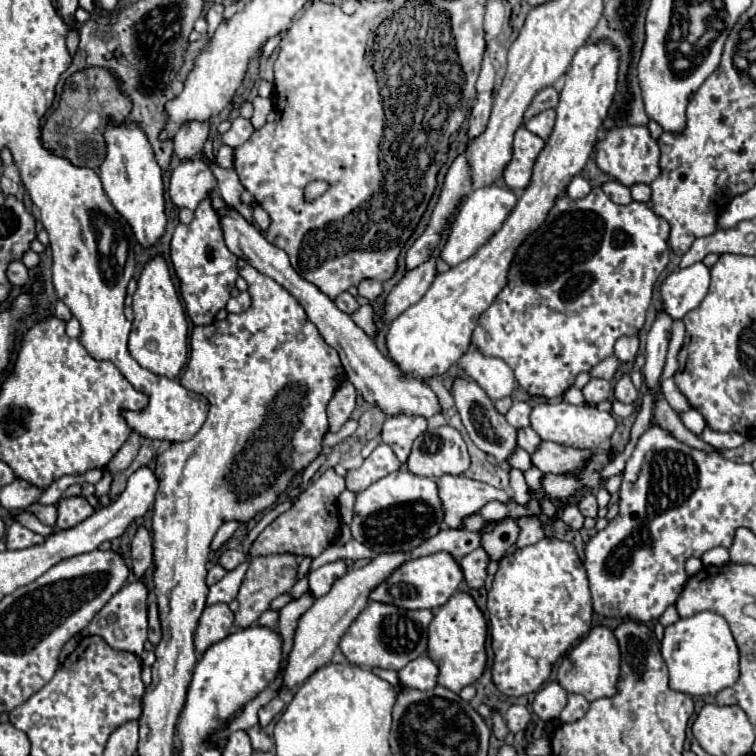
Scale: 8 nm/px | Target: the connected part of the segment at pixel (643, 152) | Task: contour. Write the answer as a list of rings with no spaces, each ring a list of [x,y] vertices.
[[[616,127],[616,129],[610,129],[606,133],[606,139],[598,141],[596,149],[598,149],[596,151],[598,167],[604,173],[618,179],[626,187],[632,187],[634,183],[650,185],[660,173],[660,165],[658,165],[660,149],[658,149],[658,143],[650,137],[648,127]]]

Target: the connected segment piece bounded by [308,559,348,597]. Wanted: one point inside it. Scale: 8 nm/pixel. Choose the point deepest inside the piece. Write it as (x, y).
(321, 580)

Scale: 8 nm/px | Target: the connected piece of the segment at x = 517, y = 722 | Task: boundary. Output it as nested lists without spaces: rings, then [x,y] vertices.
[[[512,705],[512,707],[506,711],[504,719],[506,719],[508,729],[510,729],[512,733],[518,733],[518,731],[524,731],[524,729],[526,729],[526,725],[528,725],[528,721],[530,721],[530,713],[528,713],[528,709],[526,709],[524,705]]]

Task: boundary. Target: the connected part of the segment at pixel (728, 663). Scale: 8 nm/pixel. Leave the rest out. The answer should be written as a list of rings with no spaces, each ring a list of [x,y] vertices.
[[[712,611],[696,613],[666,627],[662,657],[670,671],[670,689],[686,695],[716,695],[738,679],[738,647],[724,617]]]

